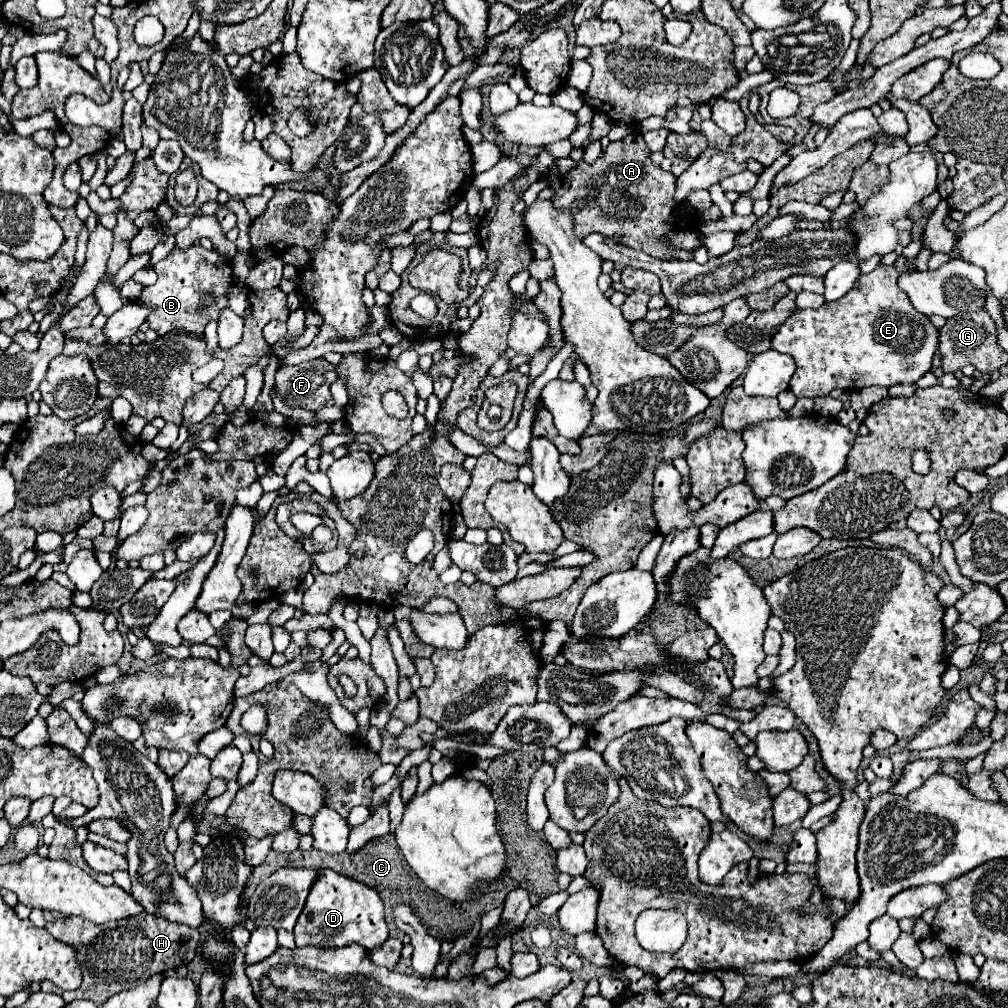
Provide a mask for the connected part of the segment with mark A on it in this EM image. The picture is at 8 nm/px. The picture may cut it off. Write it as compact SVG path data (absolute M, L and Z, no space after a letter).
M641 133L627 135L621 141L615 141L609 145L609 149L595 161L595 163L583 163L583 161L571 161L571 159L557 159L545 173L549 187L557 191L553 197L555 207L569 207L575 199L587 199L587 207L575 215L575 235L579 239L585 239L589 233L601 233L603 237L613 239L619 245L627 245L633 249L643 249L655 259L669 259L667 247L663 239L671 231L671 213L675 213L675 175L669 171L663 171L659 165L651 161L651 151L647 149Z

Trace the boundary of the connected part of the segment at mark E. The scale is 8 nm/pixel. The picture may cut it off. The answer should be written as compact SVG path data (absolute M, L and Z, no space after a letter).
M879 263L869 275L861 275L855 287L839 301L825 303L819 309L795 311L771 339L771 349L789 353L795 361L795 375L789 381L789 389L797 397L821 397L833 389L863 389L871 385L891 387L897 383L915 383L927 371L931 371L931 359L937 351L937 327L927 315L915 311L907 301L907 295L897 287L899 271L895 265Z

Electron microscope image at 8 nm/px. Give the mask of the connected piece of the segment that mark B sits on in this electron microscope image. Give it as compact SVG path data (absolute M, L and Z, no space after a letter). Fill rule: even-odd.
M193 245L185 251L173 249L153 269L159 279L153 287L145 287L139 297L139 303L151 309L151 315L147 319L151 329L157 331L157 335L165 335L169 331L187 331L191 335L197 335L199 339L203 338L205 325L211 319L217 321L221 309L229 307L229 287L235 285L229 259L223 259L217 251L207 251L201 245ZM205 293L211 293L217 299L217 305L199 313L197 305Z

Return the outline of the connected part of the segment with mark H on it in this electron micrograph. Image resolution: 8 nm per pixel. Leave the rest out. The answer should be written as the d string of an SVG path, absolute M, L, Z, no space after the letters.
M139 913L135 917L127 917L123 921L97 925L85 921L81 917L63 917L55 923L47 923L47 931L57 941L69 941L69 945L77 947L79 963L83 967L83 983L77 991L63 991L55 987L51 981L41 983L41 991L57 993L65 1001L87 999L101 1007L109 997L123 989L131 989L143 981L147 981L155 973L163 973L173 967L183 967L197 955L197 947L201 935L197 929L187 925L171 923L167 919Z

